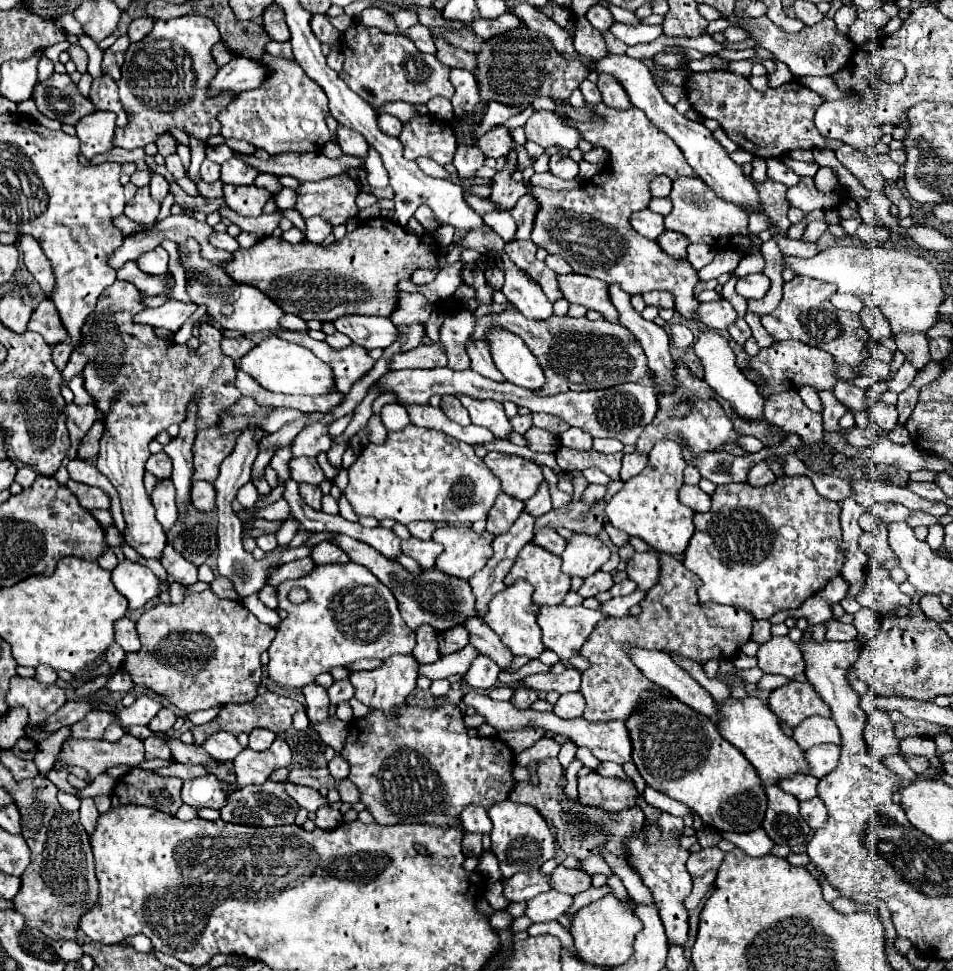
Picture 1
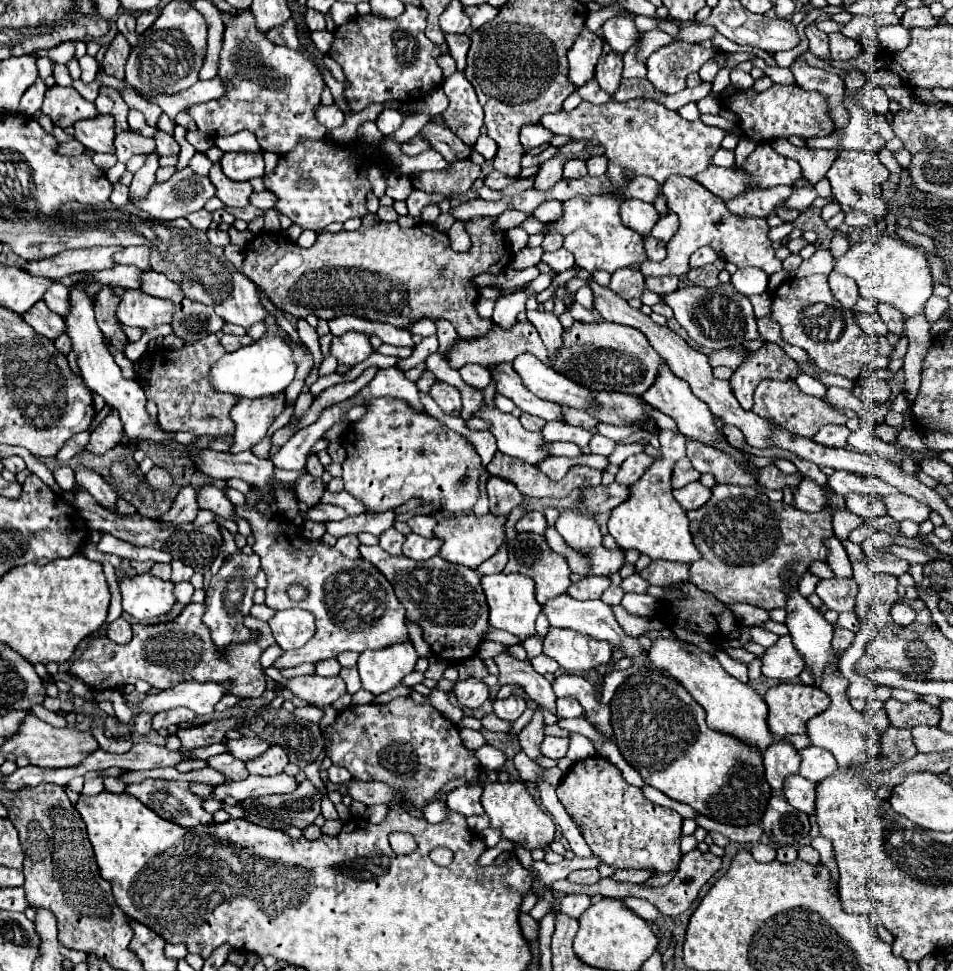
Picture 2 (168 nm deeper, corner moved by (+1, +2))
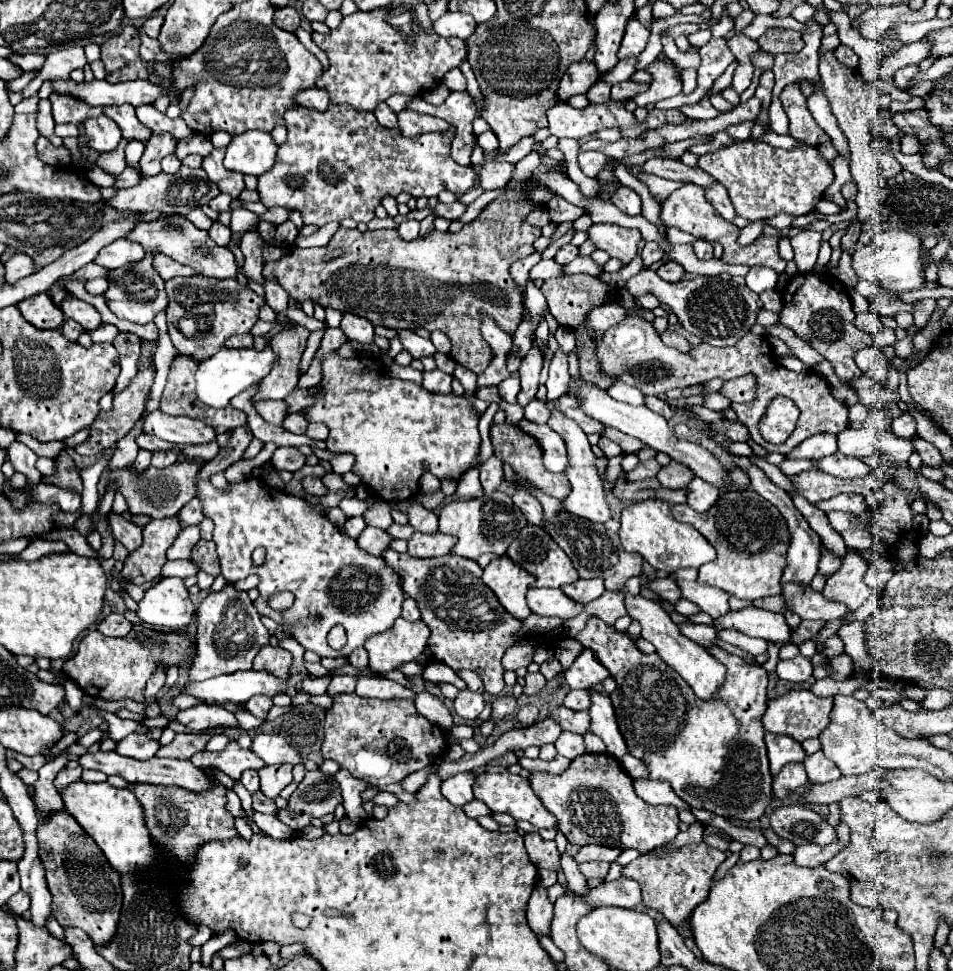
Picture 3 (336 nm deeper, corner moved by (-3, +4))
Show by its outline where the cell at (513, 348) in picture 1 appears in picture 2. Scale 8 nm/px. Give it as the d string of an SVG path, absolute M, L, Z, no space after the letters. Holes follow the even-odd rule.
M518 354L514 358L514 370L522 378L524 386L538 398L568 404L572 408L586 408L592 404L590 390L580 388L580 384L574 384L572 380L566 380L562 374L540 362L534 354Z

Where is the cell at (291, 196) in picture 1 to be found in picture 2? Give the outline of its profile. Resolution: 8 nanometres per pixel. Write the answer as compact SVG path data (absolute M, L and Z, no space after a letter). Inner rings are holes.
M264 190L264 192L258 192L258 194L250 196L250 202L252 202L252 206L256 206L256 208L260 208L260 210L266 212L266 210L270 210L270 208L276 208L278 198L276 198L272 192Z

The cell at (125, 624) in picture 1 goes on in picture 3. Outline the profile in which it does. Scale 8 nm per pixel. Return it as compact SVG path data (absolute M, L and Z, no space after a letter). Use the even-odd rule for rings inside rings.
M110 614L98 624L98 630L104 636L124 636L128 630L132 630L132 624L122 614Z

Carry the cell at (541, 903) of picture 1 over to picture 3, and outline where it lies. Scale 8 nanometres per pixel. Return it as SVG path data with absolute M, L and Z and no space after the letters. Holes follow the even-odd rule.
M620 876L618 880L604 882L602 886L590 890L586 896L586 902L590 902L592 908L598 906L620 906L620 908L636 908L642 904L642 894L638 882L632 878Z

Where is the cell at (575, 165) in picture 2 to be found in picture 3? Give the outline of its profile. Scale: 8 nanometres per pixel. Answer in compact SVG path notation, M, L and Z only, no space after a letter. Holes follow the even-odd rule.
M580 152L580 156L578 156L580 170L590 178L596 178L598 172L604 170L606 162L608 162L608 158L602 152Z

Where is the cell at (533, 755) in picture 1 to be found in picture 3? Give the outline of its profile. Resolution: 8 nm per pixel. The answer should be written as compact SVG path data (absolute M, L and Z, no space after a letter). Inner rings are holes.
M562 732L554 746L556 746L558 754L562 754L562 756L566 756L570 760L574 760L576 756L580 756L580 754L586 752L584 738L578 736L578 734L574 734L574 732Z

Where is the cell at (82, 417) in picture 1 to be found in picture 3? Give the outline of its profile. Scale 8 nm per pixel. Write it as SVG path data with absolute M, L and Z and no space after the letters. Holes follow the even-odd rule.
M110 512L108 518L110 518L110 524L112 524L114 538L120 540L128 548L128 552L134 552L136 548L142 546L142 530L136 524L132 524L126 518L112 514L112 512Z

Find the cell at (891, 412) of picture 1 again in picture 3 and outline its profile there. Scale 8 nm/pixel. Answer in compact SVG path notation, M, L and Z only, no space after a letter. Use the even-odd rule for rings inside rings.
M870 344L862 350L858 350L858 354L854 354L854 362L858 364L858 368L866 376L876 378L880 382L886 382L886 378L888 378L888 360L876 344Z

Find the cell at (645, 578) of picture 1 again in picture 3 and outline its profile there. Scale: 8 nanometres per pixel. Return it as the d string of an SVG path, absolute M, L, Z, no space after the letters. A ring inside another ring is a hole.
M678 570L678 574L672 574L672 578L678 582L682 596L688 602L694 602L702 612L710 614L712 618L724 616L730 610L730 594L720 588L698 582L698 570Z

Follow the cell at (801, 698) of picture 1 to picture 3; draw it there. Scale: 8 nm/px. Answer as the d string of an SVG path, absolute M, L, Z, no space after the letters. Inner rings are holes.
M790 690L788 694L768 702L768 708L762 716L762 724L768 732L790 736L802 744L804 740L818 738L822 734L822 730L830 724L828 718L830 710L832 710L832 698L818 698L810 690Z

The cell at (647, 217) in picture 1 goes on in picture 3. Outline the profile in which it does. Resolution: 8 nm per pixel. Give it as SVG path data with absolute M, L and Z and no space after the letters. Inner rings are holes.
M620 186L620 188L612 194L610 202L612 202L616 208L620 208L622 212L630 214L630 216L640 216L640 214L642 214L640 196L638 196L634 190L626 188L626 186Z

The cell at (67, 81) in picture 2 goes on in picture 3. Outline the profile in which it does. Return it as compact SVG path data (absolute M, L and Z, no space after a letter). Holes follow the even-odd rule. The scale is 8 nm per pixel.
M10 54L8 60L16 66L20 66L24 72L40 70L44 64L44 56L40 56L40 54Z

